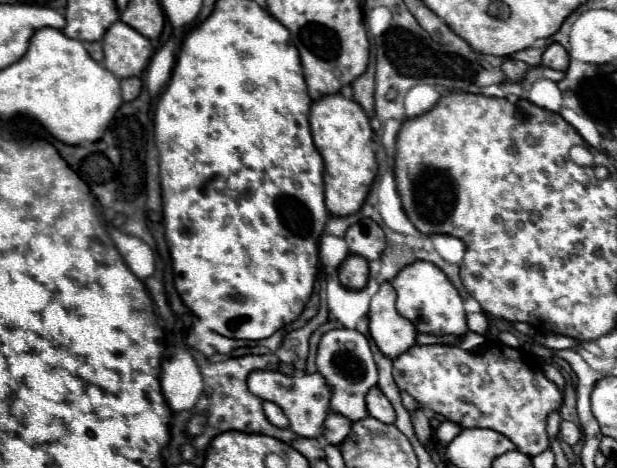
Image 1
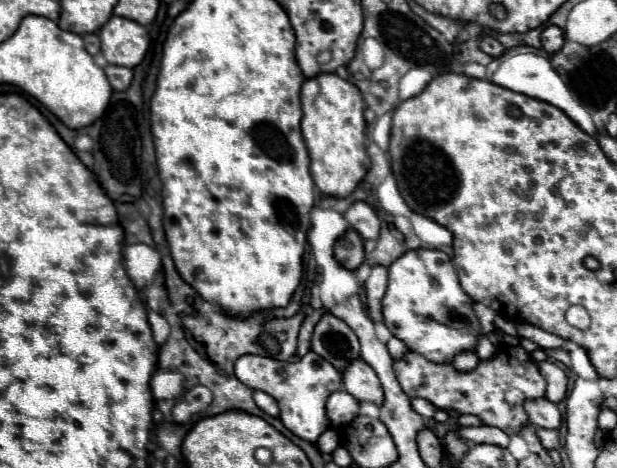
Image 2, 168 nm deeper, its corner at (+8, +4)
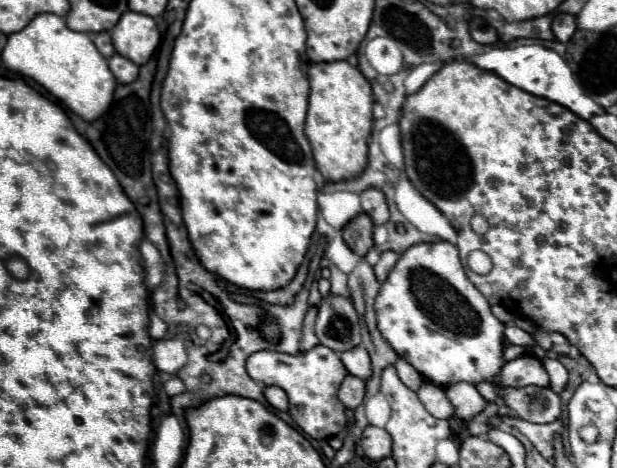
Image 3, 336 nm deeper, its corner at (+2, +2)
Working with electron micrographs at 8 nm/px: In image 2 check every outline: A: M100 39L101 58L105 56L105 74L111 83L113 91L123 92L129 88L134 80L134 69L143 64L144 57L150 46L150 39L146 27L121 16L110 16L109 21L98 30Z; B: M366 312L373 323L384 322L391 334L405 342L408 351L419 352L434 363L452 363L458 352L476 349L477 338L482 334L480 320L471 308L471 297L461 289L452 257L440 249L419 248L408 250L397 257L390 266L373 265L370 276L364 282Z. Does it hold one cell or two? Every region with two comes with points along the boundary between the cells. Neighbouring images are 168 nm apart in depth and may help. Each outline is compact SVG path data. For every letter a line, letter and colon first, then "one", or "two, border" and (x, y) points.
A: two, border (105, 64), (123, 65), (133, 69)
B: two, border (388, 267), (387, 285), (381, 301), (381, 314), (384, 321)

